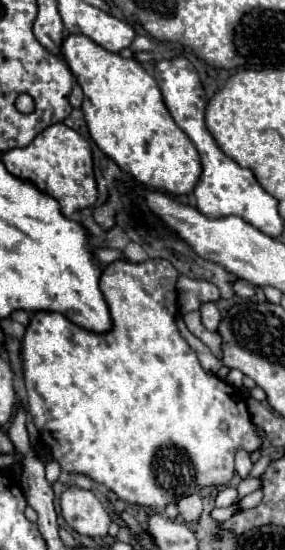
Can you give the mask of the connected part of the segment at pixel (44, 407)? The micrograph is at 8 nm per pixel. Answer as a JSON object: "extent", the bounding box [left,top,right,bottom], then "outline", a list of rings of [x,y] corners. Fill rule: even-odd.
{"extent":[22,260,262,512],"outline":[[[118,260],[104,270],[102,280],[100,280],[100,288],[102,288],[104,298],[110,306],[110,316],[114,322],[110,332],[106,332],[106,334],[86,332],[84,328],[70,324],[70,320],[52,320],[52,312],[36,312],[28,324],[28,330],[26,330],[26,336],[22,342],[24,384],[26,384],[26,392],[28,392],[28,414],[32,416],[34,426],[40,432],[40,438],[50,448],[52,458],[60,464],[60,468],[64,472],[84,474],[90,480],[110,488],[120,500],[124,500],[132,506],[142,506],[142,508],[150,508],[156,512],[162,512],[168,504],[176,504],[180,498],[190,496],[194,492],[200,492],[202,488],[210,488],[210,486],[220,488],[220,486],[230,484],[230,480],[234,478],[236,450],[242,448],[248,454],[252,454],[262,446],[262,438],[258,436],[256,426],[250,420],[246,402],[242,400],[240,392],[236,388],[230,388],[230,384],[226,384],[218,376],[208,374],[200,366],[196,352],[186,344],[186,340],[182,340],[178,326],[176,326],[176,314],[178,314],[176,280],[178,280],[178,272],[168,260],[146,260],[142,264]]]}

